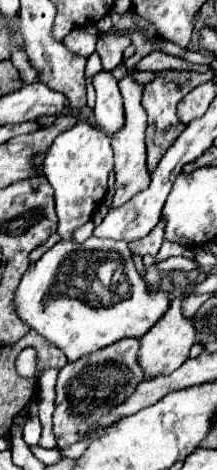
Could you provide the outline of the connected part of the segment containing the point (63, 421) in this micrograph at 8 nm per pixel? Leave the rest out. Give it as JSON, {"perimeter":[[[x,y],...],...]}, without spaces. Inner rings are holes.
{"perimeter":[[[121,339],[103,347],[75,363],[67,363],[57,379],[57,399],[53,413],[53,431],[59,447],[67,447],[79,439],[99,417],[107,415],[115,405],[123,403],[143,381],[143,369],[137,363],[139,339]]]}

